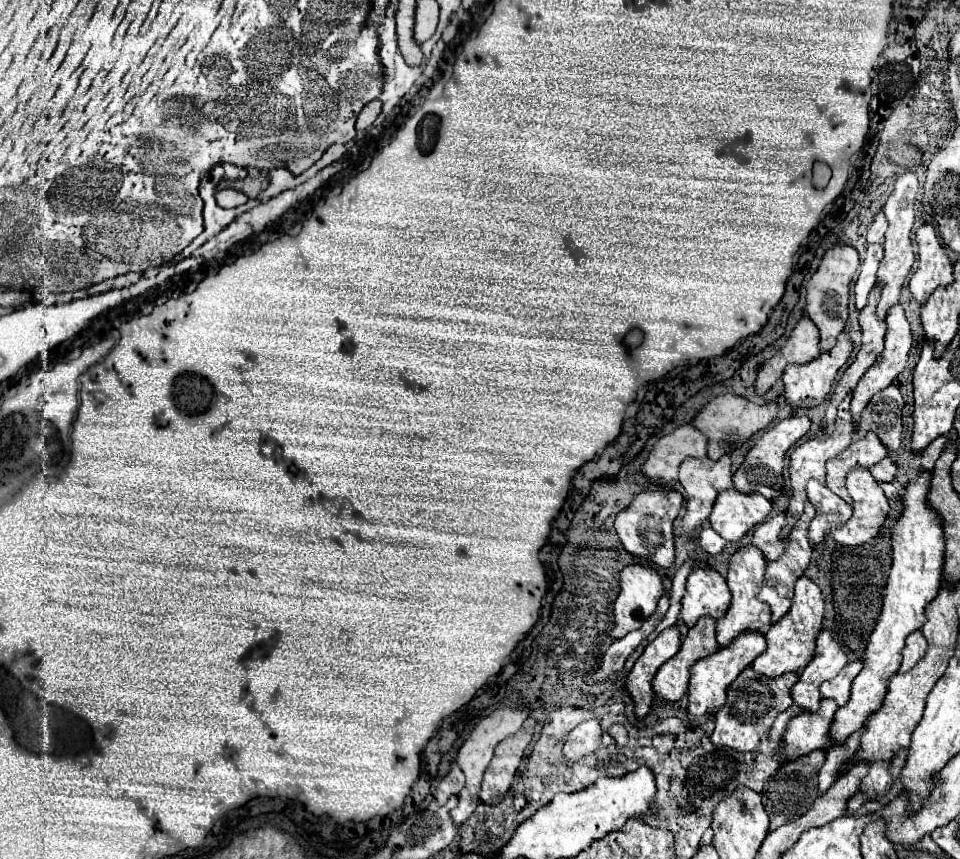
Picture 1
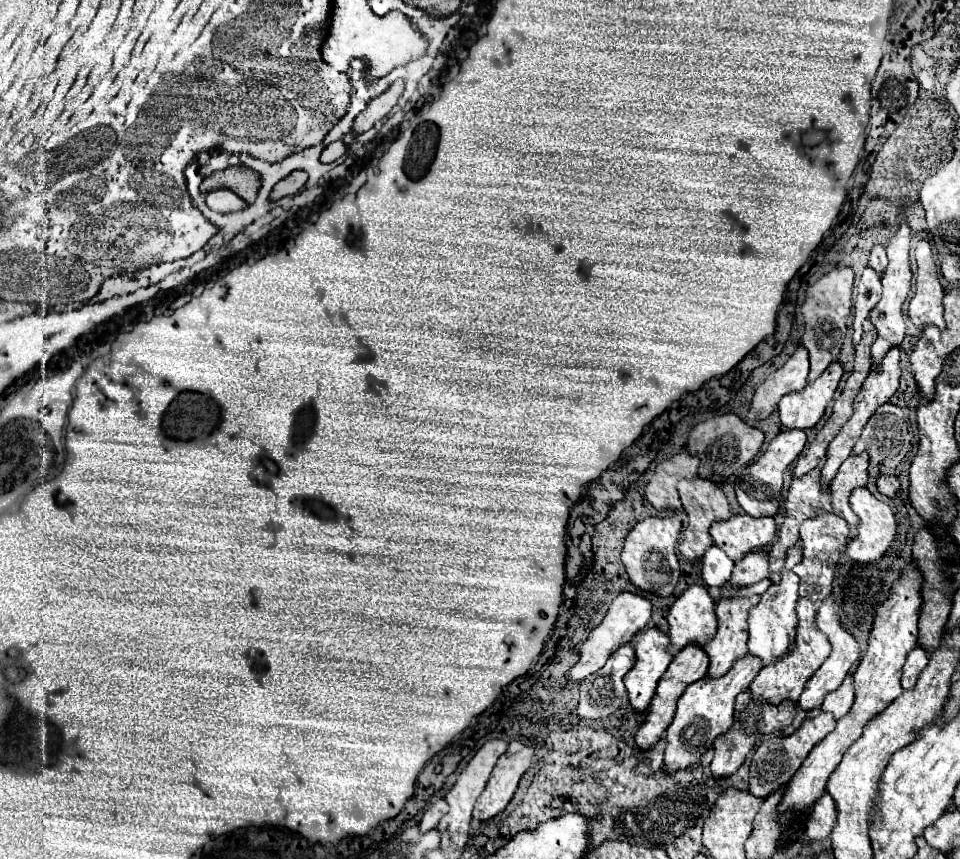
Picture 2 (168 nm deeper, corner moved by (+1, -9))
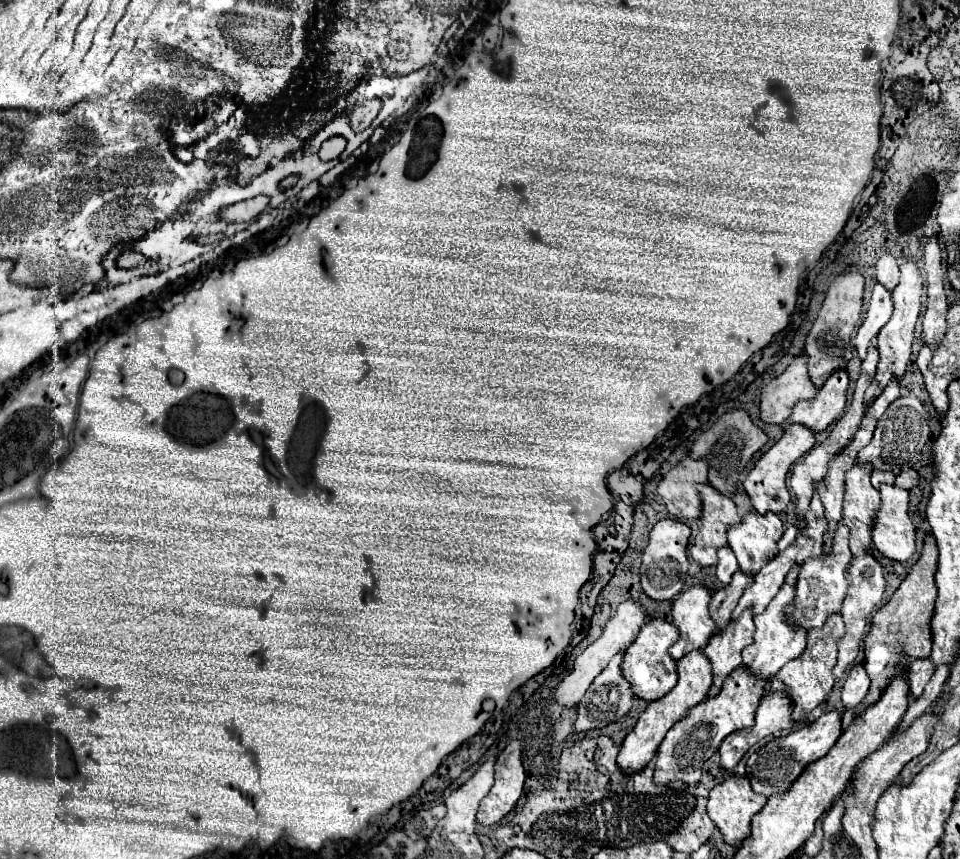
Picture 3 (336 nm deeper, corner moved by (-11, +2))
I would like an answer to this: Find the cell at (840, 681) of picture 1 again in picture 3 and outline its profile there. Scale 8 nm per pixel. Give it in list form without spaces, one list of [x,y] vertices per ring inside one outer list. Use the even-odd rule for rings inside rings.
[[[854,665],[850,671],[848,671],[848,677],[846,677],[846,683],[842,687],[842,701],[848,709],[860,705],[868,693],[868,687],[870,687],[870,677],[864,669],[864,665]]]

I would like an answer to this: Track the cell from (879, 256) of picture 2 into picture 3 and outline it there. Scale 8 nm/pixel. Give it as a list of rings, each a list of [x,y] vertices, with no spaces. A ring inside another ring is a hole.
[[[884,253],[876,263],[876,281],[882,283],[888,291],[892,291],[898,285],[898,279],[900,279],[900,271],[898,271],[896,257]]]

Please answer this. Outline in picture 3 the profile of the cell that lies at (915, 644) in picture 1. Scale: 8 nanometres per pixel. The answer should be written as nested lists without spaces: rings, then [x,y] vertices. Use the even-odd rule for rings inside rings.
[[[916,659],[912,665],[910,665],[910,671],[908,671],[908,681],[910,681],[910,693],[912,697],[920,697],[920,693],[924,691],[926,683],[930,681],[934,673],[934,665],[930,659]]]

